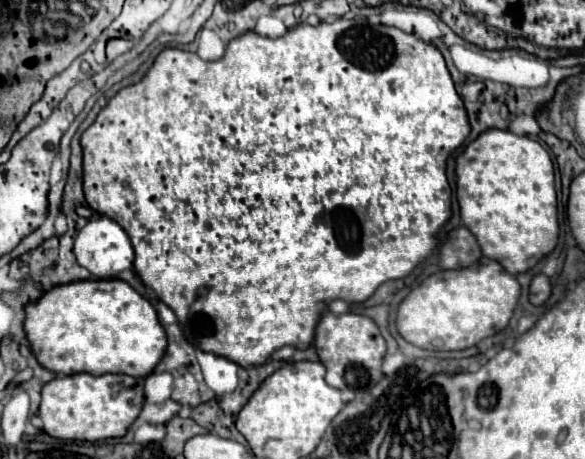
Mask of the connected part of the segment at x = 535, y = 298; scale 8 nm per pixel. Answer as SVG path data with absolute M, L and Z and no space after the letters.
M541 273L541 275L535 275L531 285L529 285L529 301L533 305L543 305L551 295L551 285L549 285L549 279Z

